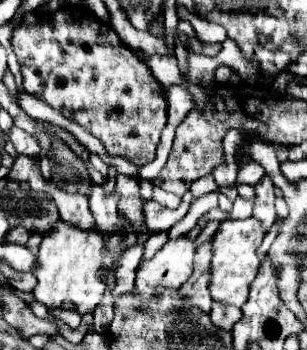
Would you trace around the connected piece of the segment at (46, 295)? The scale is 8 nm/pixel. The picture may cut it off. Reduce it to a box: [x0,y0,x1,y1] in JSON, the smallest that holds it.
[32,219,106,315]

